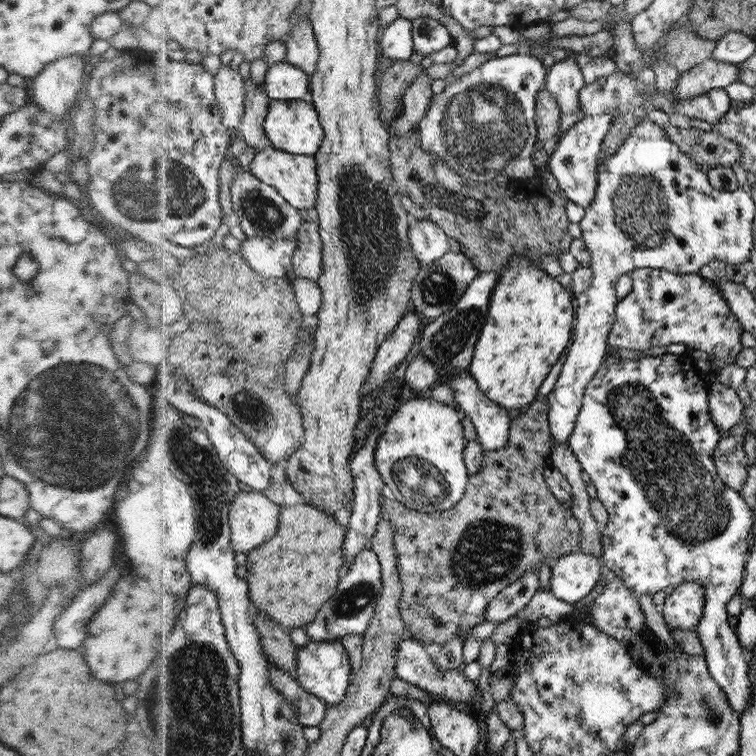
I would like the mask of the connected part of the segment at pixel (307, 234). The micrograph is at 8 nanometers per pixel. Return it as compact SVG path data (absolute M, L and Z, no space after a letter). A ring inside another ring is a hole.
M316 212L311 213L313 220L305 222L299 233L300 248L294 259L295 275L312 280L324 276L324 243L321 224ZM315 213L315 215L313 215Z

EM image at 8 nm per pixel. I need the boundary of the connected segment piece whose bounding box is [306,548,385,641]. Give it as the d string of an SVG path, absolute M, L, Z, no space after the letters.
M372 548L358 553L347 574L343 574L341 588L328 604L318 613L318 617L306 627L307 634L314 641L332 641L349 635L366 635L377 615L385 596L384 569L381 556Z

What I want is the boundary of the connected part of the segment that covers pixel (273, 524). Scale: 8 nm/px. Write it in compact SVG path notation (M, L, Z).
M244 491L231 508L233 546L248 554L278 534L283 505L276 504L262 491Z

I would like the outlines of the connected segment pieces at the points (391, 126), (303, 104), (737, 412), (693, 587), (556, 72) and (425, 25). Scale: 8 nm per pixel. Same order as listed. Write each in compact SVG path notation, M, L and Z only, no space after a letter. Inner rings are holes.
M405 61L402 65L401 62L394 63L392 70L384 71L384 75L377 80L379 87L377 93L377 102L381 108L381 118L384 120L385 128L390 132L395 131L396 124L400 121L405 113L405 97L406 90L411 86L411 83L421 72L421 66L415 66L412 61Z
M311 99L273 100L265 128L274 146L294 154L316 155L321 152L326 140L321 113Z
M714 381L710 386L710 412L714 424L727 434L732 426L742 420L745 407L735 389Z
M701 582L680 583L664 604L663 617L668 629L695 629L704 618L705 604L705 588Z
M571 52L566 58L555 62L549 68L545 80L544 89L550 92L559 105L561 115L570 116L583 112L579 95L585 82L575 54L576 52Z
M420 17L412 21L412 40L414 51L423 56L452 45L452 36L446 30L446 26L438 19Z

